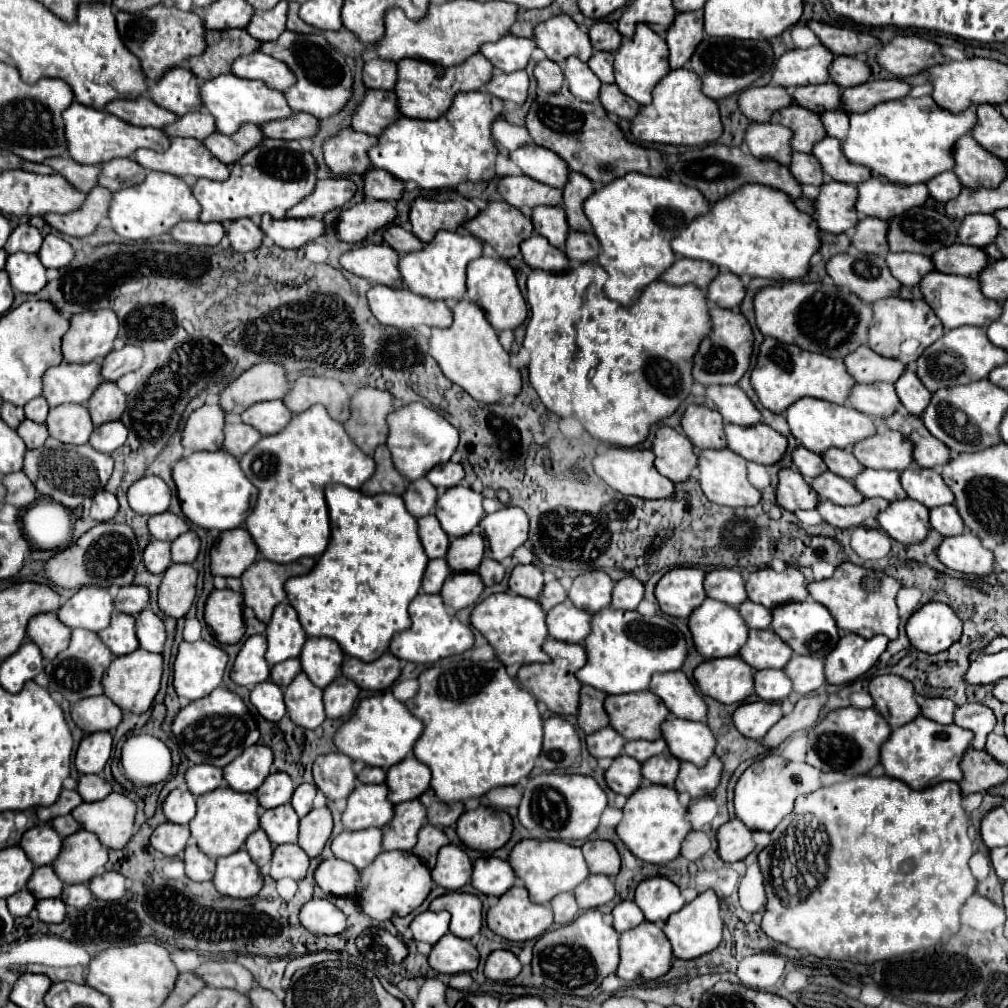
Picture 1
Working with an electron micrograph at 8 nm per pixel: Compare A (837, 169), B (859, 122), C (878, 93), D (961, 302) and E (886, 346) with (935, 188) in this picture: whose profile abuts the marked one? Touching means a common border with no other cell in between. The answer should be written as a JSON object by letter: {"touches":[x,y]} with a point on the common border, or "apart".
{"A":"apart","B":{"touches":[938,174]},"C":"apart","D":"apart","E":"apart"}

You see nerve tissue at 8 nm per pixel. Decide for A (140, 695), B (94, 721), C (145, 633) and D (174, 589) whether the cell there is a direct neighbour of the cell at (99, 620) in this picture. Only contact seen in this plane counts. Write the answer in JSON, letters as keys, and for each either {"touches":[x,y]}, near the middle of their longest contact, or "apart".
{"A":"apart","B":"apart","C":"apart","D":"apart"}

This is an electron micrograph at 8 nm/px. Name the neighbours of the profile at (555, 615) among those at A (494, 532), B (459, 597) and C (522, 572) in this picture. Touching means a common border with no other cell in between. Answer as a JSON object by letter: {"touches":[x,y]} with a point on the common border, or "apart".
{"A":"apart","B":"apart","C":"apart"}

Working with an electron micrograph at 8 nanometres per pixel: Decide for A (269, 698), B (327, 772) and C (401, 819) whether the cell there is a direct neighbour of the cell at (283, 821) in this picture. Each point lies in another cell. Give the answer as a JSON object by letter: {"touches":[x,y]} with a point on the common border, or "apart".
{"A":"apart","B":"apart","C":"apart"}

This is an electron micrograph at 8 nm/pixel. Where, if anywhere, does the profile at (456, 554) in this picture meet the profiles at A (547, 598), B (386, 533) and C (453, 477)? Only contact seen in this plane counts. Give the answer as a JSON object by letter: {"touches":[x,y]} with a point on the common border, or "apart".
{"A":"apart","B":"apart","C":"apart"}

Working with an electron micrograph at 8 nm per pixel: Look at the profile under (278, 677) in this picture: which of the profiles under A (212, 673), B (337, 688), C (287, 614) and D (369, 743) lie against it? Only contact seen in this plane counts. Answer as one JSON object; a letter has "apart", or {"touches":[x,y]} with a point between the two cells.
{"A":"apart","B":"apart","C":{"touches":[284,659]},"D":"apart"}

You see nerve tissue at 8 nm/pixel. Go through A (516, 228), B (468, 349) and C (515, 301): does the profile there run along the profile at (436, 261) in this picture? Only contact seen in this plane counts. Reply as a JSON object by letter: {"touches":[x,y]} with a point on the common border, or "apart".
{"A":{"touches":[477,237]},"B":{"touches":[459,300]},"C":{"touches":[465,273]}}

